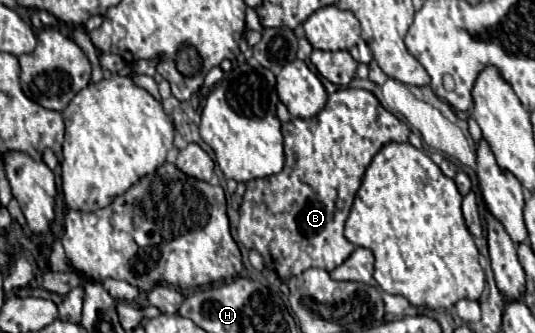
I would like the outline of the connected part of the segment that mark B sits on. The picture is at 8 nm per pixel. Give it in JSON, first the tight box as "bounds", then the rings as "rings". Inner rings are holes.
{"bounds":[237,88,409,282],"rings":[[[341,88],[329,96],[327,106],[317,116],[309,120],[291,118],[291,122],[283,124],[283,136],[285,168],[277,176],[247,182],[237,232],[243,246],[259,250],[267,268],[277,272],[277,276],[285,282],[307,268],[323,268],[331,272],[353,254],[355,246],[343,236],[343,224],[349,216],[363,172],[381,146],[389,142],[409,142],[409,128],[391,112],[383,110],[375,94],[357,88]]]}

